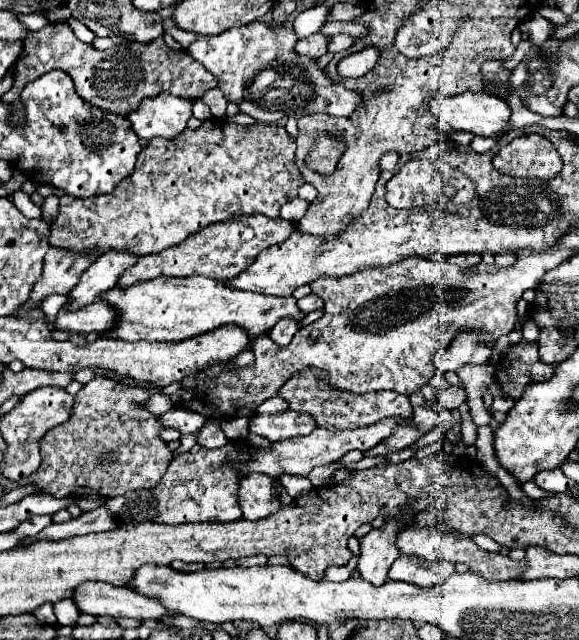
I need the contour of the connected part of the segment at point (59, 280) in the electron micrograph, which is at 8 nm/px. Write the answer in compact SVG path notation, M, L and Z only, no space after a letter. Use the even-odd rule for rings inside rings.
M48 250L44 258L42 278L34 284L30 298L20 306L22 310L32 310L42 306L42 302L52 294L68 294L80 280L82 272L94 262L92 256L72 256L66 250Z

